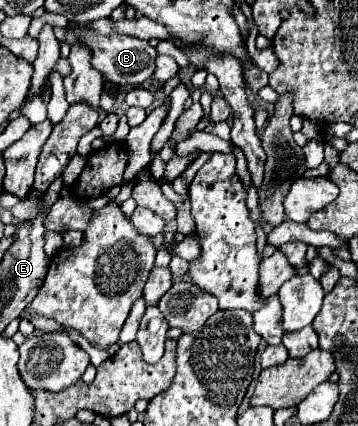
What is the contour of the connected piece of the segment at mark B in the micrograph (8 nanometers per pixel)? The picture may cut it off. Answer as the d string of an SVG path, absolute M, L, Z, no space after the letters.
M87 36L87 46L95 52L93 64L103 74L105 80L115 82L119 86L141 86L147 82L155 72L155 58L157 50L147 42L133 36Z

